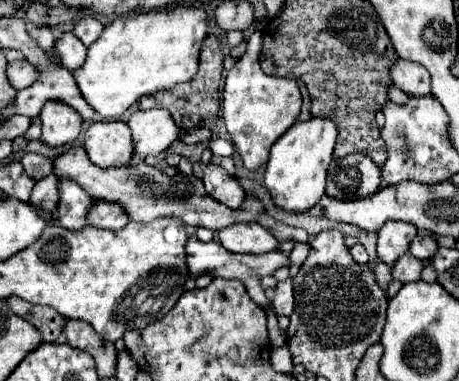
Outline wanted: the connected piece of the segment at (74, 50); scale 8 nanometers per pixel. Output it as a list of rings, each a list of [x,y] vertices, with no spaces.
[[[63,32],[63,36],[55,40],[53,48],[57,50],[61,64],[69,72],[73,72],[73,68],[79,68],[85,62],[87,48],[77,40],[77,36],[73,36],[73,32]]]

